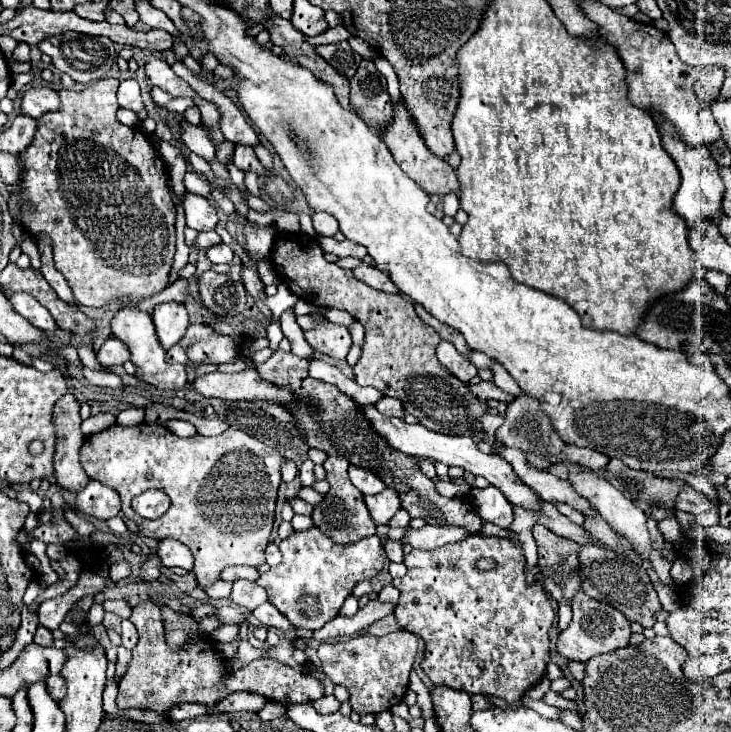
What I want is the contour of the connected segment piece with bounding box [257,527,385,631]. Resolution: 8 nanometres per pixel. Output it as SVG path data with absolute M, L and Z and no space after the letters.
M311 527L303 533L291 533L279 545L283 561L261 573L257 585L265 587L269 603L273 603L295 627L321 629L327 621L339 615L345 597L359 579L373 579L385 565L383 543L377 535L365 537L353 545L335 545L319 529Z

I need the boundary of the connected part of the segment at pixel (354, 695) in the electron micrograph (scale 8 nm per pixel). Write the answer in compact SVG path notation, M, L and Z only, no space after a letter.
M405 629L387 633L383 637L373 637L361 633L349 641L341 643L321 643L317 649L323 673L335 683L349 691L349 703L355 713L379 713L401 703L409 687L409 673L417 657L417 635Z

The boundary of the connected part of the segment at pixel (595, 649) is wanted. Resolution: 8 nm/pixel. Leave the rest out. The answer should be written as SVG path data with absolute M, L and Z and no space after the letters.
M577 591L573 597L573 619L565 631L559 633L557 639L557 651L569 661L589 661L595 655L615 651L619 647L625 647L629 643L631 629L629 621L623 613L619 613L615 607L595 601L587 597L583 591Z

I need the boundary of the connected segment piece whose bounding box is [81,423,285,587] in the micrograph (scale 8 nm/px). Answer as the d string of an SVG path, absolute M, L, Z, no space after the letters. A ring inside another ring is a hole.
M147 423L135 425L135 427L115 425L87 437L81 447L81 465L85 473L91 479L97 479L103 485L119 491L125 517L135 521L143 535L158 541L165 537L177 539L193 551L195 555L193 571L197 575L199 587L205 587L217 581L221 571L229 565L259 567L261 563L265 563L265 547L269 543L269 535L273 527L275 499L277 499L277 489L281 483L283 463L285 463L285 457L279 451L267 447L255 437L249 437L247 433L233 427L229 427L225 433L217 437L193 435L193 437L181 439L161 425L147 425ZM147 489L161 489L171 499L171 507L161 519L143 519L131 507L131 499Z

